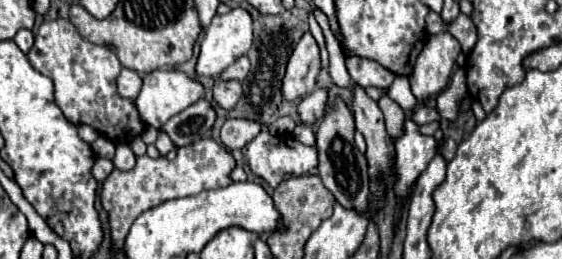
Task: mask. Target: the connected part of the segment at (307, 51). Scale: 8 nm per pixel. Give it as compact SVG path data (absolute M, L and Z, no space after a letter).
M307 32L299 44L295 46L289 62L287 72L283 78L283 98L285 100L299 100L313 92L317 74L321 70L321 58L319 58L319 46L311 32Z

